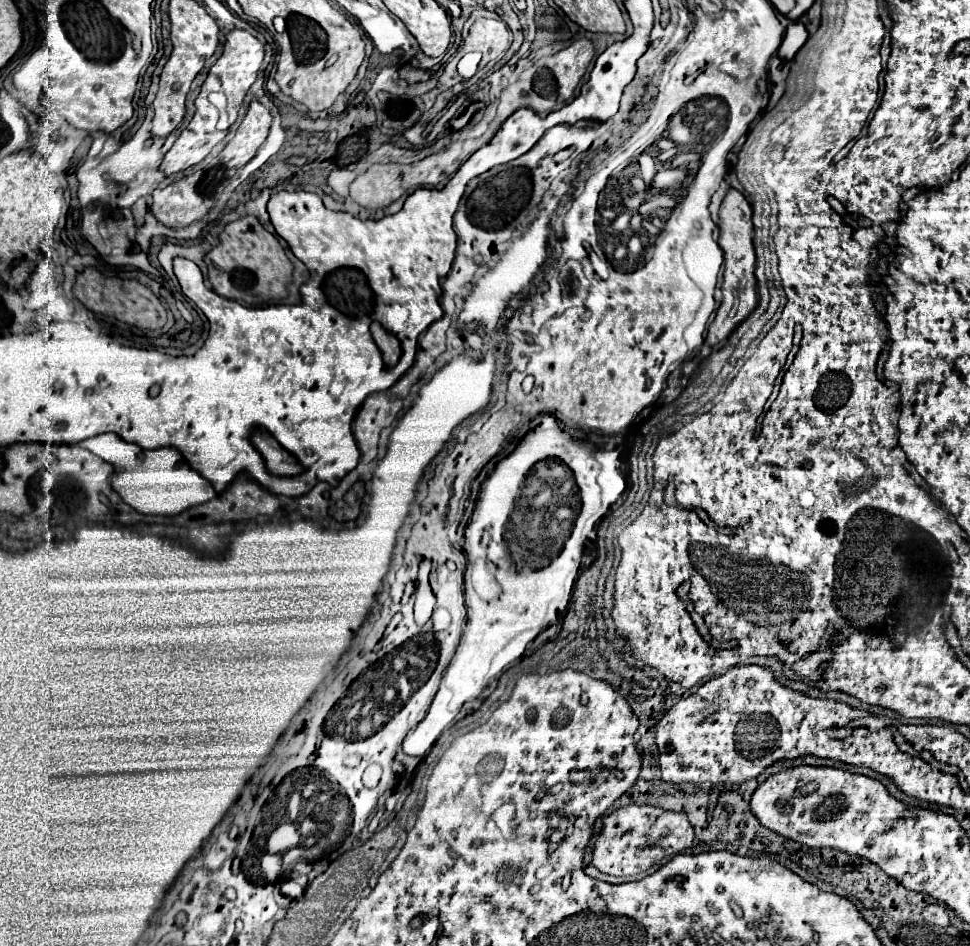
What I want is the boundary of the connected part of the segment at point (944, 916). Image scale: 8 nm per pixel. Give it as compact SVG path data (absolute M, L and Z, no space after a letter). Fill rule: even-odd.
M927 905L923 909L923 919L933 926L946 927L950 925L950 917L948 910L941 905Z

